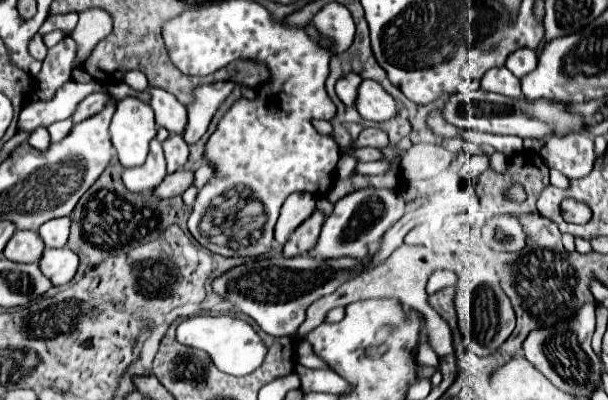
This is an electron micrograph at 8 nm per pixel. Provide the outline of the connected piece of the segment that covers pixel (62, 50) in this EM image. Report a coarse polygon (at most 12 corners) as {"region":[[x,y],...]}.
{"region":[[65,37],[49,49],[37,75],[39,99],[71,79],[77,43]]}

